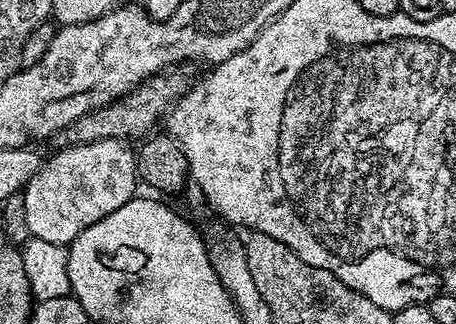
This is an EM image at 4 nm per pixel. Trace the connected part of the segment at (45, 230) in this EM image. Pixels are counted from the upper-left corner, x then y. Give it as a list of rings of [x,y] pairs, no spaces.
[[[99,140],[85,144],[69,144],[59,149],[57,156],[52,156],[41,165],[34,178],[23,188],[26,202],[26,226],[29,237],[42,242],[54,242],[65,246],[71,244],[82,230],[102,222],[106,214],[114,214],[118,206],[126,206],[137,195],[138,173],[136,170],[137,153],[128,149],[122,140]]]

